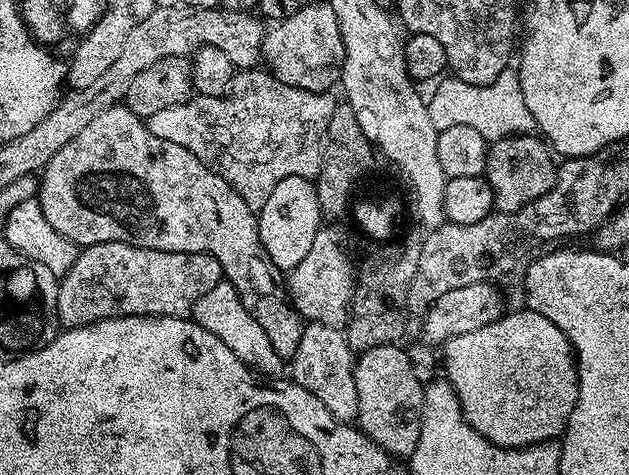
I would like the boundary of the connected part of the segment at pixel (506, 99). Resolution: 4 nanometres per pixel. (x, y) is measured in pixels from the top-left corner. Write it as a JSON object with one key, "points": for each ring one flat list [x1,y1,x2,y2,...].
{"points":[[507,69,487,86,475,86,454,75,442,78,428,96,428,116,438,131,466,125,482,134,486,142,504,139,511,134,528,134,536,128,534,115,527,109,516,70]]}

